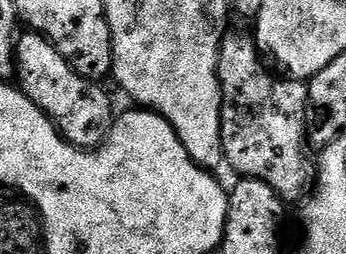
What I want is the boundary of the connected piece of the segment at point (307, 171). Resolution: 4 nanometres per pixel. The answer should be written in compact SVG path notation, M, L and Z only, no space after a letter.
M229 32L223 37L219 49L219 83L223 97L221 100L223 157L226 165L228 167L231 165L239 176L256 178L269 184L284 203L292 204L291 202L299 201L302 203L317 181L317 166L313 158L311 162L312 151L307 141L307 87L299 80L284 80L270 68L272 69L261 57L261 51L250 33Z

